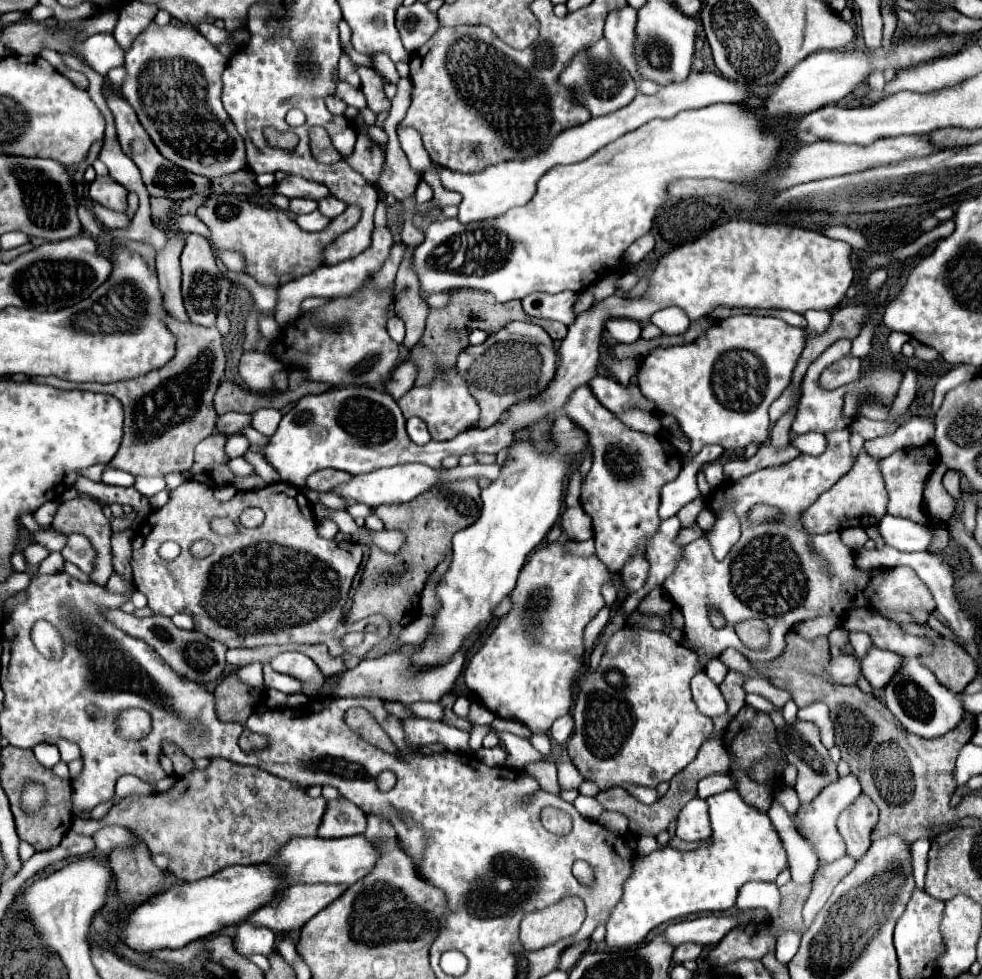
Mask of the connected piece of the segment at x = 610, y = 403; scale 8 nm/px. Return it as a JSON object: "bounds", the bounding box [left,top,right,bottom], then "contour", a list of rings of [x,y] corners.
{"bounds":[588,376,656,416],"contour":[[[596,376],[588,384],[590,384],[594,396],[602,402],[602,406],[606,406],[616,416],[630,408],[642,408],[646,412],[656,412],[654,402],[648,402],[648,398],[642,396],[642,392],[638,390],[636,384],[622,386],[616,380],[606,378],[606,376]]]}

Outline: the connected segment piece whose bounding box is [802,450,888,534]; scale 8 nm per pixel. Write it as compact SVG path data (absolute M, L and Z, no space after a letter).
M864 450L858 456L858 462L854 468L842 476L828 492L824 492L802 516L804 528L810 534L824 534L842 530L846 524L856 524L860 528L868 528L880 522L880 518L886 514L888 504L888 492L884 488L884 480L878 468L878 460L870 458Z

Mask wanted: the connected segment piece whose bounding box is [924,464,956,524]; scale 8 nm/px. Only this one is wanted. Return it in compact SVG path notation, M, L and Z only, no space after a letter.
M940 464L932 476L926 482L924 488L924 496L928 500L928 514L930 518L934 518L936 522L948 522L948 518L956 512L956 500L944 490L942 486L942 476L946 472L946 466Z

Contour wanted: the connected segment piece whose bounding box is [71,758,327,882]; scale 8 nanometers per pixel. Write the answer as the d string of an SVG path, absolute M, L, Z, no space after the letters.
M210 758L210 766L206 770L192 770L190 774L178 778L172 790L154 796L136 796L124 798L110 808L110 812L102 820L82 819L77 816L71 829L77 834L92 836L105 826L124 826L136 832L152 854L168 854L170 866L168 870L176 874L180 880L194 882L214 874L226 866L234 864L262 864L268 862L288 840L298 837L316 837L317 829L326 810L327 801L323 796L308 798L308 794L288 780L276 778L260 768L240 766L224 758Z

